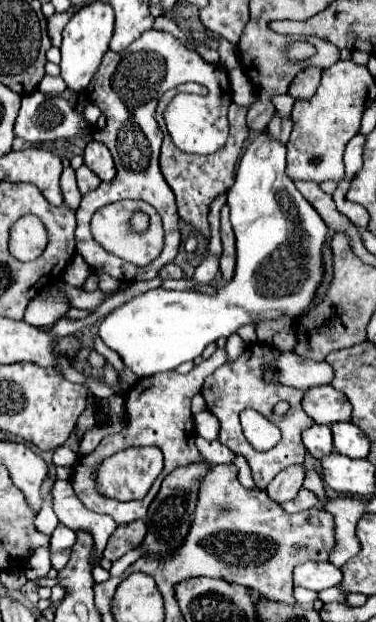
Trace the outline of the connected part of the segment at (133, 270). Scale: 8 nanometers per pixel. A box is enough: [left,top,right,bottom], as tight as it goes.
[76,30,232,282]

